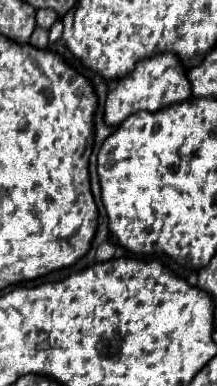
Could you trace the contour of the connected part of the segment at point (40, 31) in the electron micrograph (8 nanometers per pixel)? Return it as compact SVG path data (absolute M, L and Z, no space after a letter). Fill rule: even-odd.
M36 28L36 30L32 32L30 44L32 44L34 48L46 50L46 46L48 46L48 30L44 30L44 28Z

